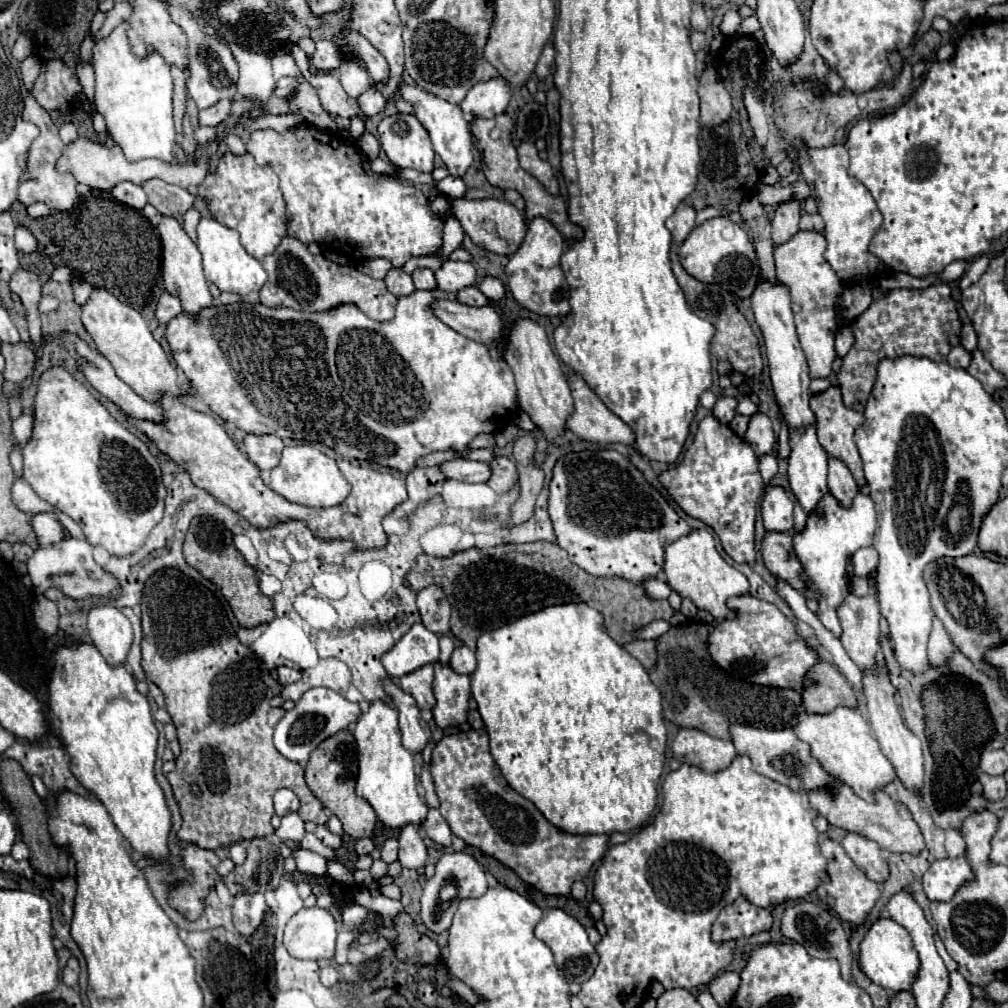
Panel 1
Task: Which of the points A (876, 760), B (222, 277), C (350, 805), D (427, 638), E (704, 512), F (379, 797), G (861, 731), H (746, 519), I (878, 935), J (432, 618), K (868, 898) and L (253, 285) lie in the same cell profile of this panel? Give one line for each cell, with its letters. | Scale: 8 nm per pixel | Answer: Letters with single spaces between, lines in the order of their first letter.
A G
B L
C
D
E H
F
I
J
K

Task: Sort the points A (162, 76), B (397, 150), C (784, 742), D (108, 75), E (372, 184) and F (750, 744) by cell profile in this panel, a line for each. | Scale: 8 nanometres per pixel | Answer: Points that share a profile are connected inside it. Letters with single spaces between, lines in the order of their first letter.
A D
B
C F
E

